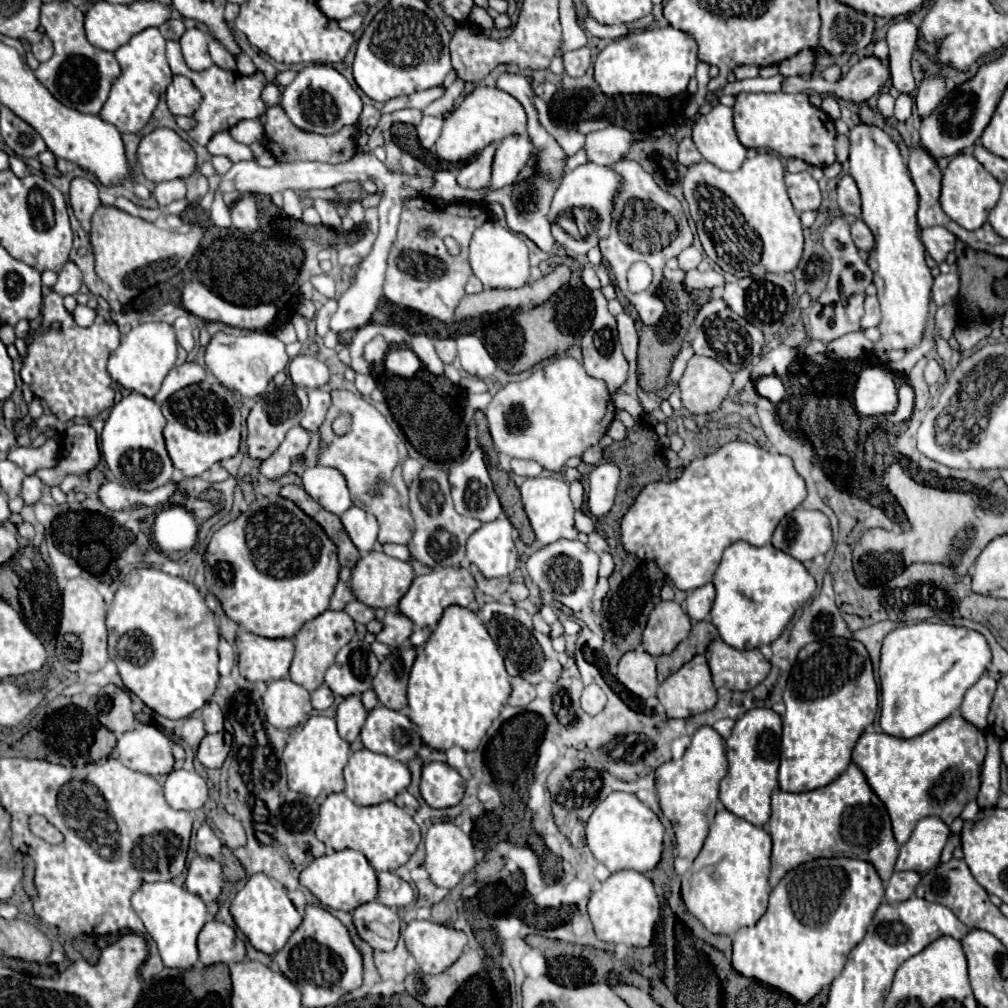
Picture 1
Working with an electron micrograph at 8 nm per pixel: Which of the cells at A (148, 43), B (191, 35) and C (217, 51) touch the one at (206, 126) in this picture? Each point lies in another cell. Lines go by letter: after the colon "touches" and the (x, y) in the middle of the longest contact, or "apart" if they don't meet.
A: touches (166, 58)
B: touches (187, 65)
C: touches (224, 68)

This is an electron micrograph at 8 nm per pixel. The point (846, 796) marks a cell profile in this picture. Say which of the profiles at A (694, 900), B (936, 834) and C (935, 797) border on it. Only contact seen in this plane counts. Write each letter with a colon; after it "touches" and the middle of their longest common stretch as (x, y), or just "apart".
A: touches (770, 856)
B: touches (896, 859)
C: touches (879, 800)

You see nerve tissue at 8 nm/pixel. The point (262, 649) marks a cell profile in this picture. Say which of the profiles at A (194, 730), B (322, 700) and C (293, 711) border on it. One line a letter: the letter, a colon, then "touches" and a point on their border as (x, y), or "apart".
A: apart
B: apart
C: touches (277, 679)

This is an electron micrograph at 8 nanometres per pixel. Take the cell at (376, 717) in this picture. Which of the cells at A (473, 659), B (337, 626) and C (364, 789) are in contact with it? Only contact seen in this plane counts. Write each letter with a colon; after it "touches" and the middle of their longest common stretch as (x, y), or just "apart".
A: touches (416, 727)
B: apart
C: touches (386, 755)

